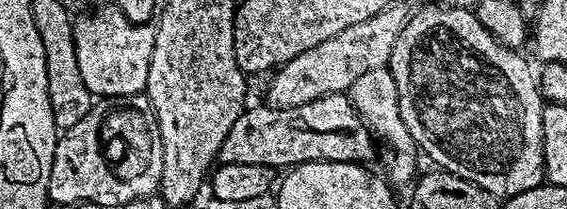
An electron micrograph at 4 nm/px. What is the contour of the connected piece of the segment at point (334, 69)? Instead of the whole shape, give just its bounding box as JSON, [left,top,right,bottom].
[266,24,391,108]

